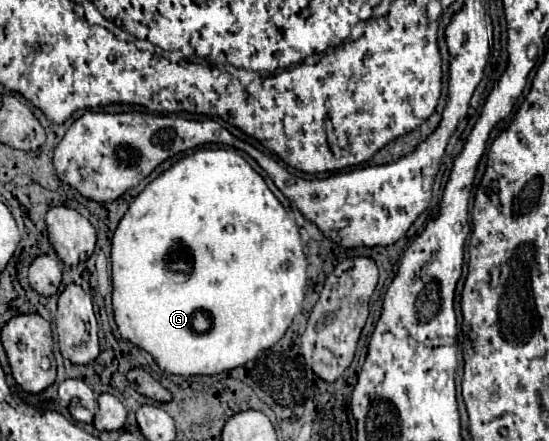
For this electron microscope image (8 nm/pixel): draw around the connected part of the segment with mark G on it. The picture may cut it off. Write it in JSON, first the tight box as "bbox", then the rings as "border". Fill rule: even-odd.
{"bbox":[111,148,306,376],"border":[[[202,148],[196,150],[176,164],[172,164],[166,172],[162,172],[158,178],[154,178],[128,206],[126,214],[122,216],[111,245],[111,276],[112,276],[112,306],[114,306],[114,320],[118,326],[118,332],[122,338],[130,340],[140,350],[146,350],[154,362],[160,366],[160,370],[168,374],[178,376],[206,376],[206,374],[220,374],[234,370],[238,366],[244,366],[246,362],[254,360],[258,352],[274,346],[292,324],[294,316],[302,308],[304,300],[304,288],[306,288],[306,256],[304,256],[304,244],[298,232],[296,222],[286,214],[280,200],[272,194],[272,190],[266,186],[264,178],[236,152],[224,150],[224,148]],[[186,258],[192,258],[190,272],[186,272],[184,282],[172,284],[172,270],[170,264]]]}

